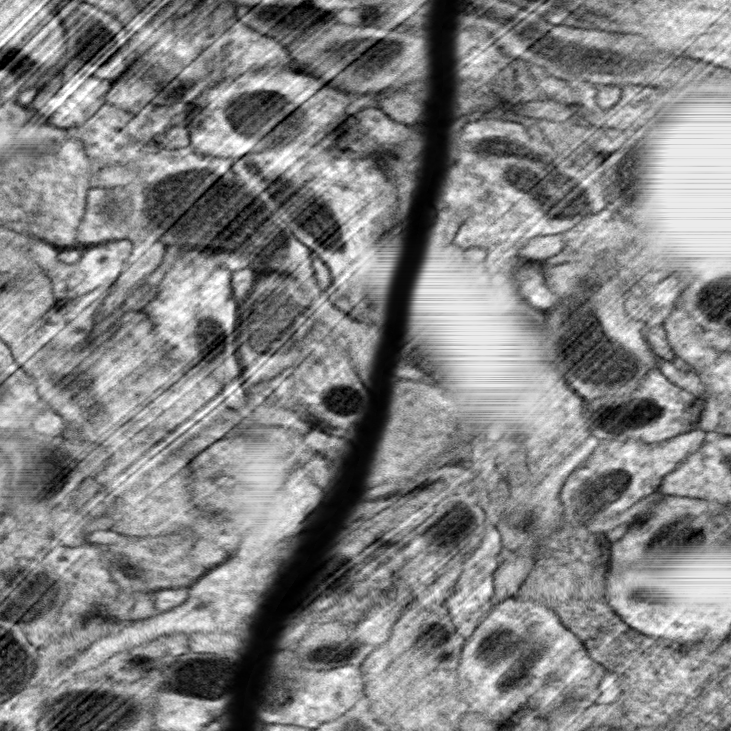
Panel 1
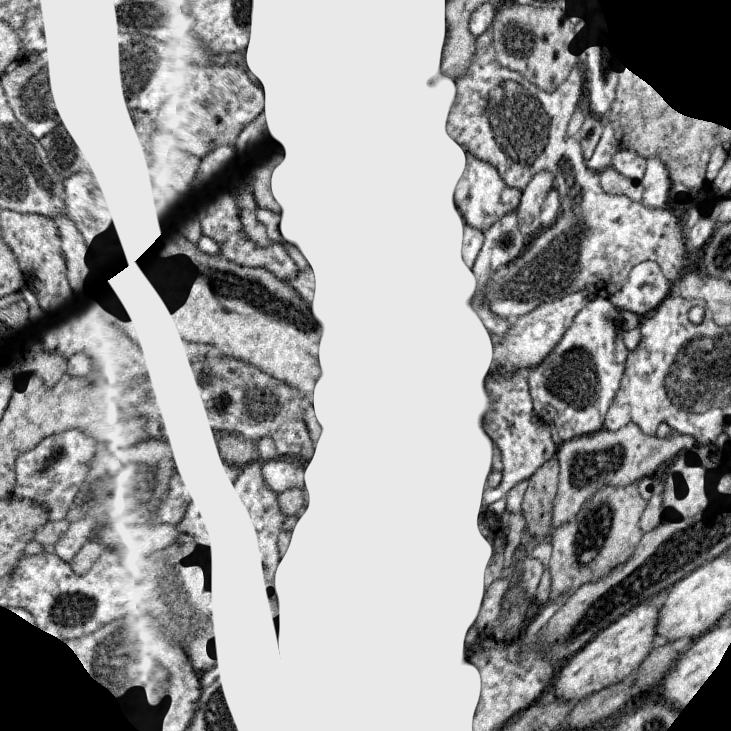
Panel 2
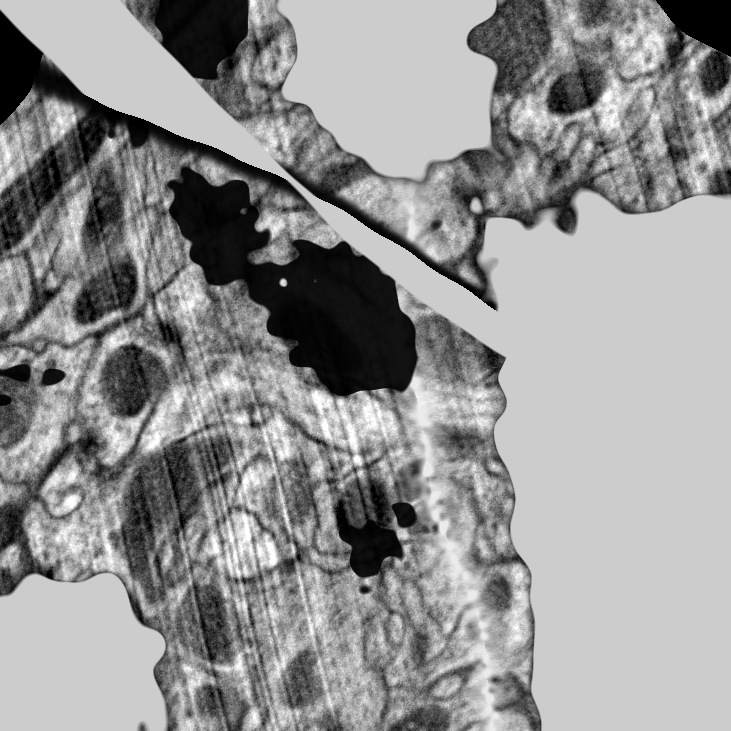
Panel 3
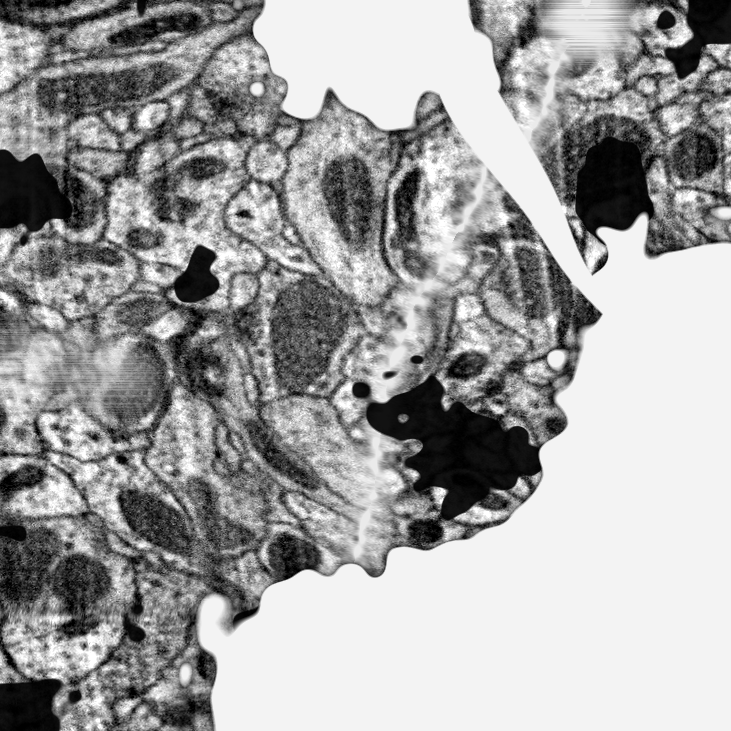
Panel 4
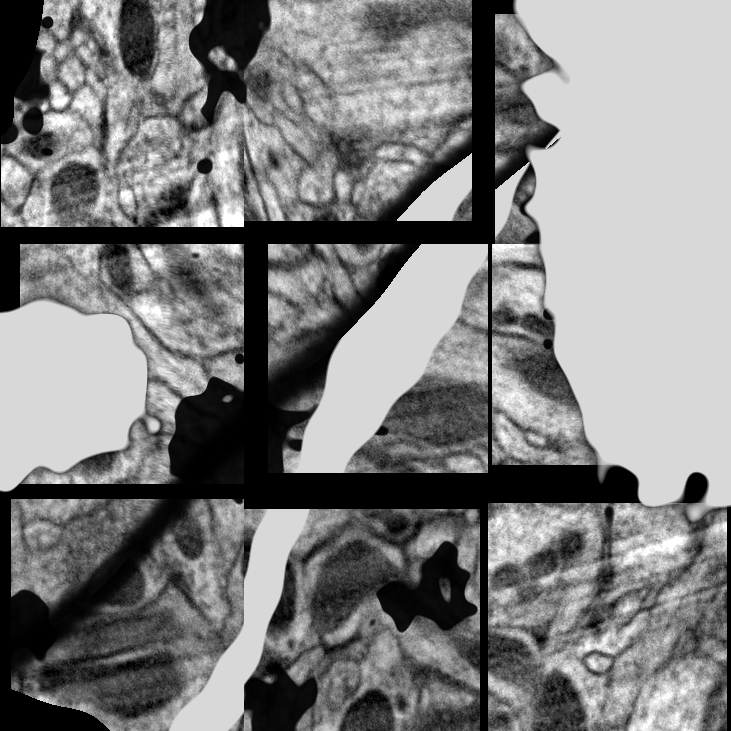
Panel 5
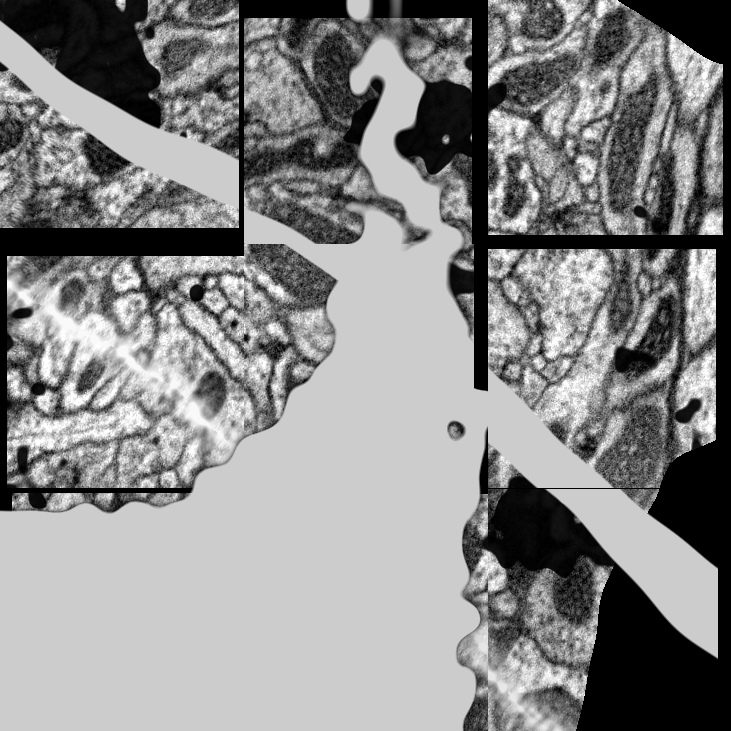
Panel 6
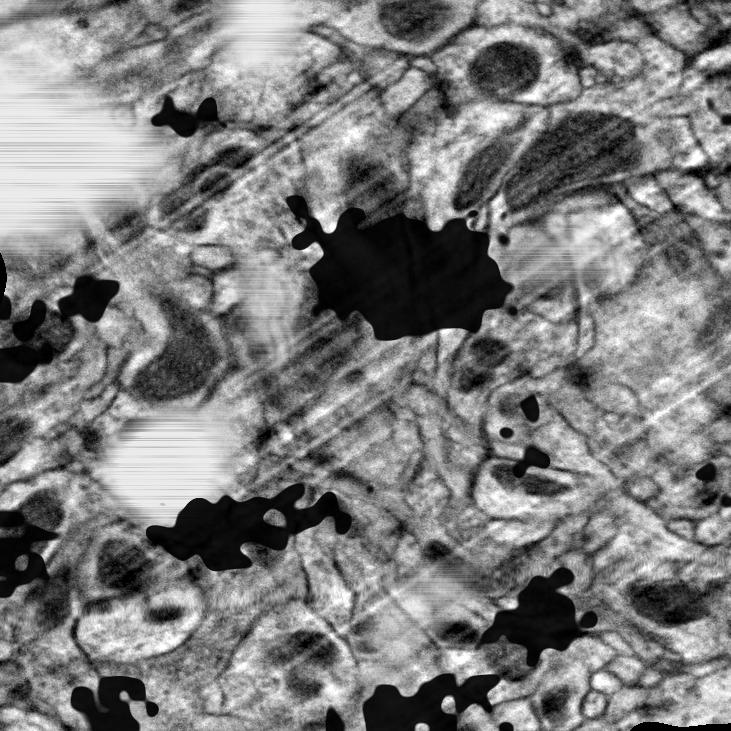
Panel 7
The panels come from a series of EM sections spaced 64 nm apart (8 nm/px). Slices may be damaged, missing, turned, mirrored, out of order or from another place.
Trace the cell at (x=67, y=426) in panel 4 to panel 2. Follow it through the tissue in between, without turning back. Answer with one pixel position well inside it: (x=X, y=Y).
(x=50, y=476)

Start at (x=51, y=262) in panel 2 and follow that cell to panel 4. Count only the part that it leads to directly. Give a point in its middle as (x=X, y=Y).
(x=133, y=502)

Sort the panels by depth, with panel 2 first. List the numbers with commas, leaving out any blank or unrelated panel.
2, 3, 5, 7, 1, 6, 4

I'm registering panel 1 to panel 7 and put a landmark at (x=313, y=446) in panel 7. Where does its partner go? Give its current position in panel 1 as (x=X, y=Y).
(x=467, y=450)

